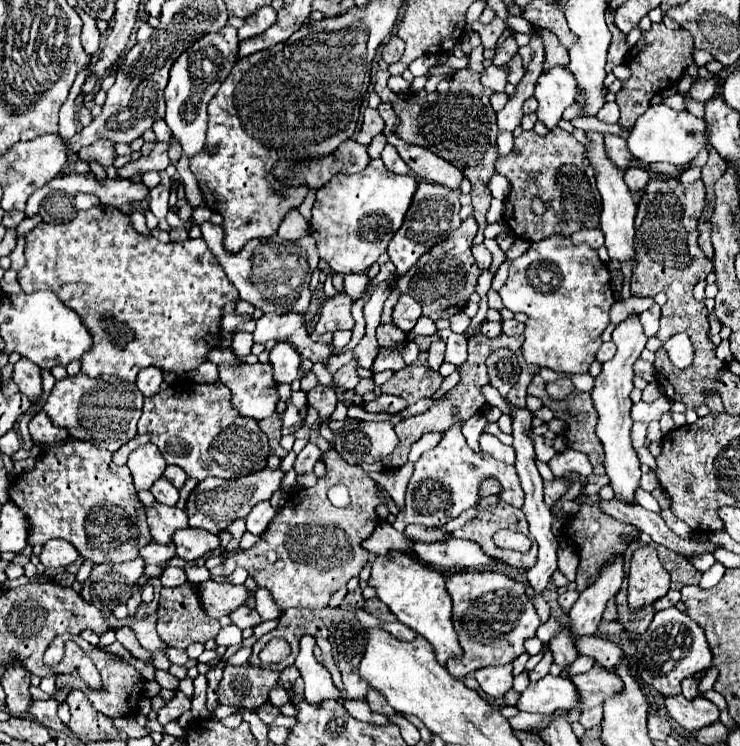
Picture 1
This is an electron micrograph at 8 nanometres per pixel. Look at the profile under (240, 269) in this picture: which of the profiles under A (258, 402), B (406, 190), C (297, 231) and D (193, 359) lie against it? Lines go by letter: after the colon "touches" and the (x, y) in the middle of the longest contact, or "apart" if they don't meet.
A: apart
B: touches (316, 245)
C: touches (291, 240)
D: touches (221, 266)

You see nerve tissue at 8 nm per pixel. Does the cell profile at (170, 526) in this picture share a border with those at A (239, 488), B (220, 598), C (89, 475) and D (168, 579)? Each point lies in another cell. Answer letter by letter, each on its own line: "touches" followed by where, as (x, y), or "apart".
A: touches (187, 517)
B: apart
C: touches (147, 523)
D: apart

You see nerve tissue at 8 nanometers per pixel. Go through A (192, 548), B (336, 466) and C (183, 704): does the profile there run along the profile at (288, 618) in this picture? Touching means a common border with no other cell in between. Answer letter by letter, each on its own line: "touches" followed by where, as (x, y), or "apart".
A: apart
B: touches (298, 607)
C: apart

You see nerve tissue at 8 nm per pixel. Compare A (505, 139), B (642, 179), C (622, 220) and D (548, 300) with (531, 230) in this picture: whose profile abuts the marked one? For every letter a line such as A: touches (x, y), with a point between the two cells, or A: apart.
A: touches (510, 150)
B: apart
C: touches (595, 184)
D: touches (551, 235)

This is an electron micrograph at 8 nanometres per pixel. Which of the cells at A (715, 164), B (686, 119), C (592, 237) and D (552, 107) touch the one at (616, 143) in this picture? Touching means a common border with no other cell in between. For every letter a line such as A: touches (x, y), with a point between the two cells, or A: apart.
A: apart
B: touches (627, 149)
C: apart
D: apart

